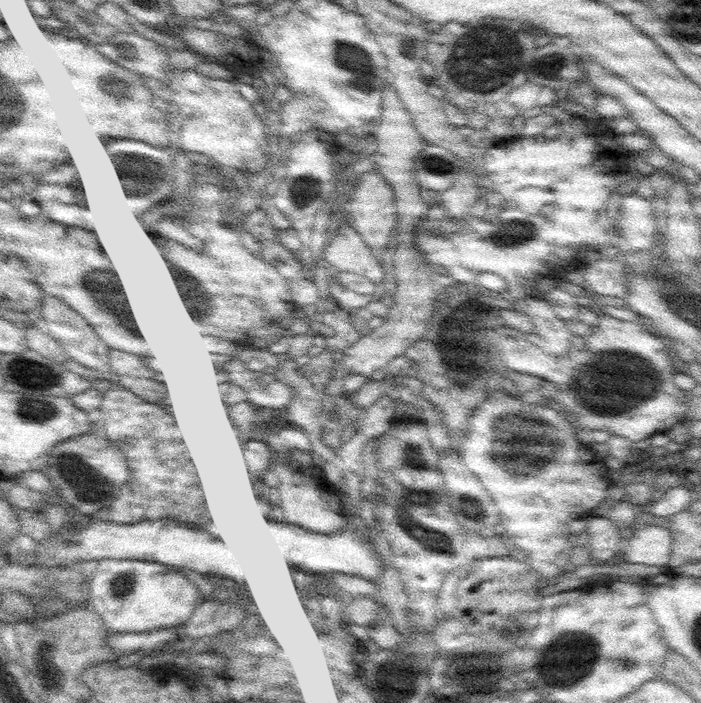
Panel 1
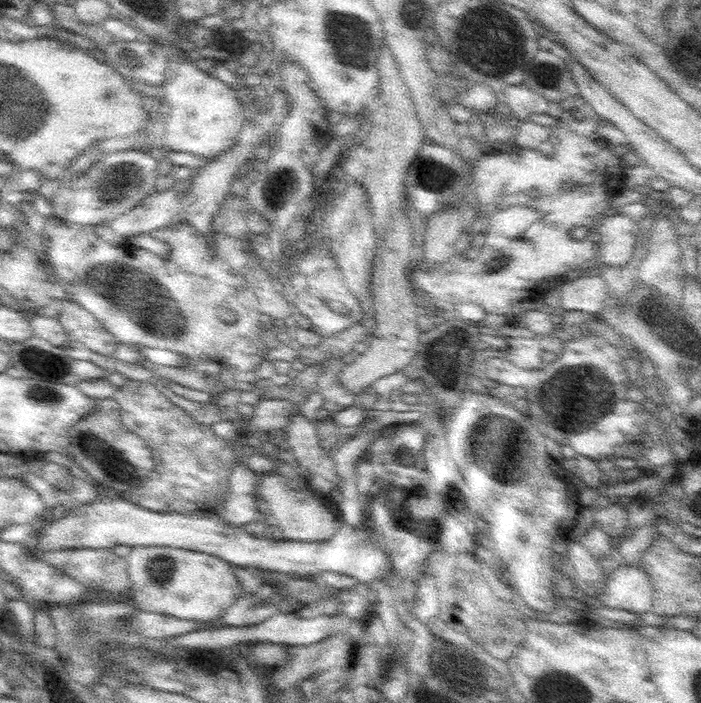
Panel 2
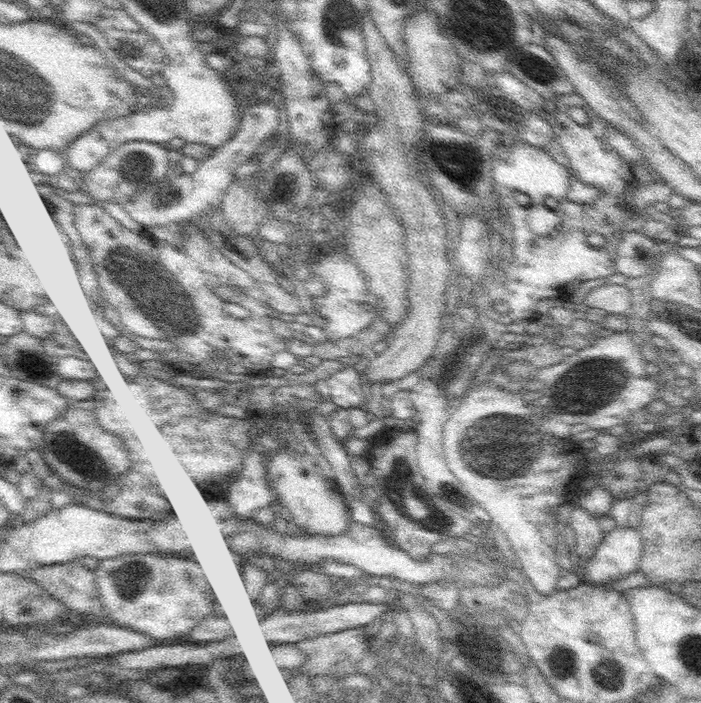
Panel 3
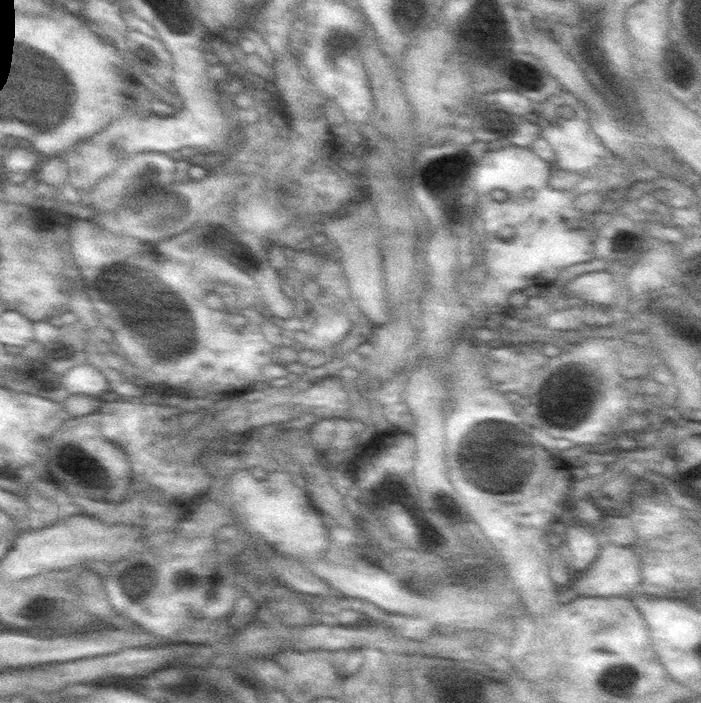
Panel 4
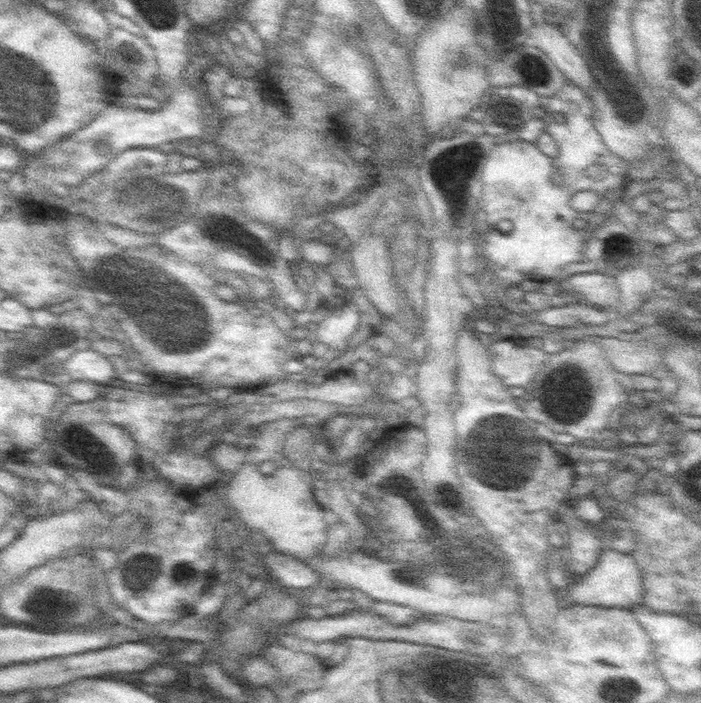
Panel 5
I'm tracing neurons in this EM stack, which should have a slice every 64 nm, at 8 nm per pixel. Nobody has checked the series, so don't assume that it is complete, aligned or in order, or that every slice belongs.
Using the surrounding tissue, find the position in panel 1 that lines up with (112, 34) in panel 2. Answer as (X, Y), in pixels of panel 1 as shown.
(110, 27)

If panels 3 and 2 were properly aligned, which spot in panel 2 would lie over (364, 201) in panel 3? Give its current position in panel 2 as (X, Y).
(346, 211)

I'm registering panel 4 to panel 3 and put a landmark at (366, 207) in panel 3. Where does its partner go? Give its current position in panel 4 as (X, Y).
(355, 215)

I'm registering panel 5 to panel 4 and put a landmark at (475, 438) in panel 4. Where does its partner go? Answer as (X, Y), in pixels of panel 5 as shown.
(482, 433)

